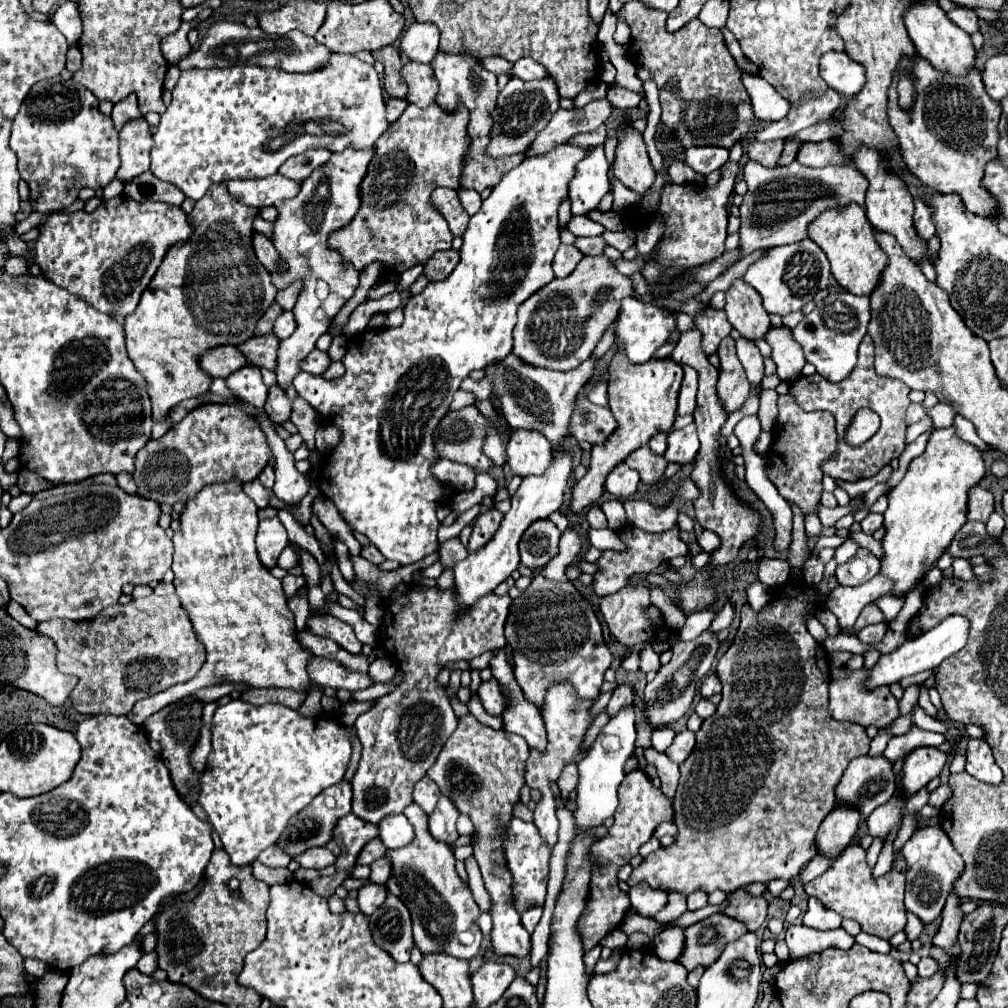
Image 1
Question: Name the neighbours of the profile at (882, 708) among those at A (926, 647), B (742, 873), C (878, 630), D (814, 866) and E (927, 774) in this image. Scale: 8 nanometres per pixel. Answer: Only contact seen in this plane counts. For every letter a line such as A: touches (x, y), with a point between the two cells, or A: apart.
A: touches (875, 687)
B: touches (828, 702)
C: apart
D: apart
E: apart

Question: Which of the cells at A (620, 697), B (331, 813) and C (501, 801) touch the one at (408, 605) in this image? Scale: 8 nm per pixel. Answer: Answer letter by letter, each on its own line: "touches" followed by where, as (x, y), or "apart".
A: apart
B: touches (351, 797)
C: touches (442, 747)

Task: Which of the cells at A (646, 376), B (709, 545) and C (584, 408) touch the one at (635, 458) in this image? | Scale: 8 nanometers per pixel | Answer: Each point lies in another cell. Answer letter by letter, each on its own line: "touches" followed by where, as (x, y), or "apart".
A: touches (634, 450)
B: apart
C: apart

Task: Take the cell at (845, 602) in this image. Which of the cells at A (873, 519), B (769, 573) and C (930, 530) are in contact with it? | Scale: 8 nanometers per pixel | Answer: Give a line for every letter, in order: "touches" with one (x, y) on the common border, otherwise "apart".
A: apart
B: apart
C: touches (887, 580)

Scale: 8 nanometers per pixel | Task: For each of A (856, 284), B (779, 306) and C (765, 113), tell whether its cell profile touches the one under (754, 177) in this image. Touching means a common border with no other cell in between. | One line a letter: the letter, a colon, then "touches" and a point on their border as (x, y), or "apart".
A: touches (831, 207)
B: touches (786, 244)
C: apart

